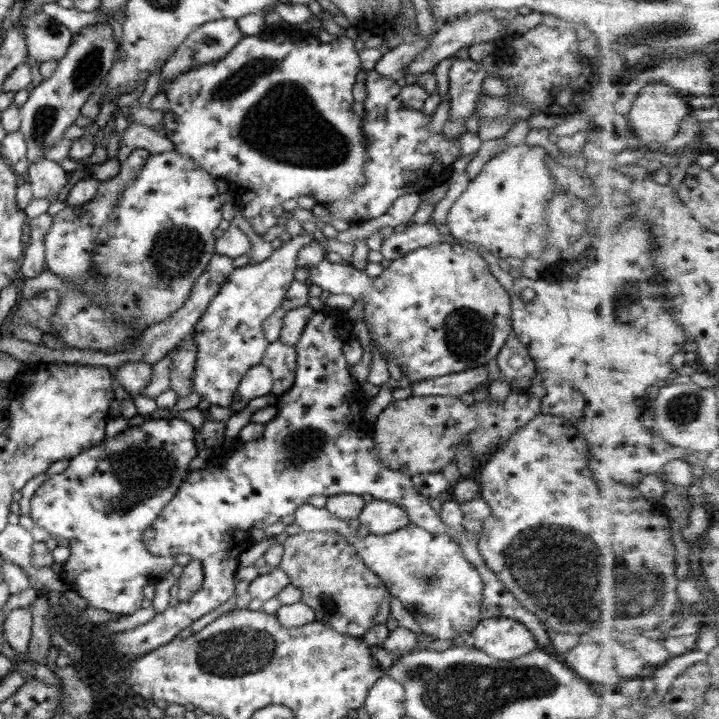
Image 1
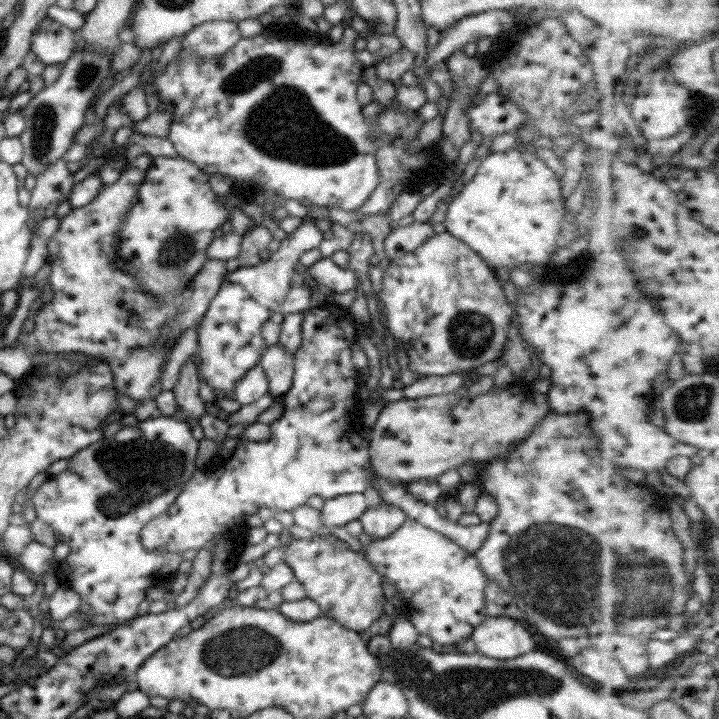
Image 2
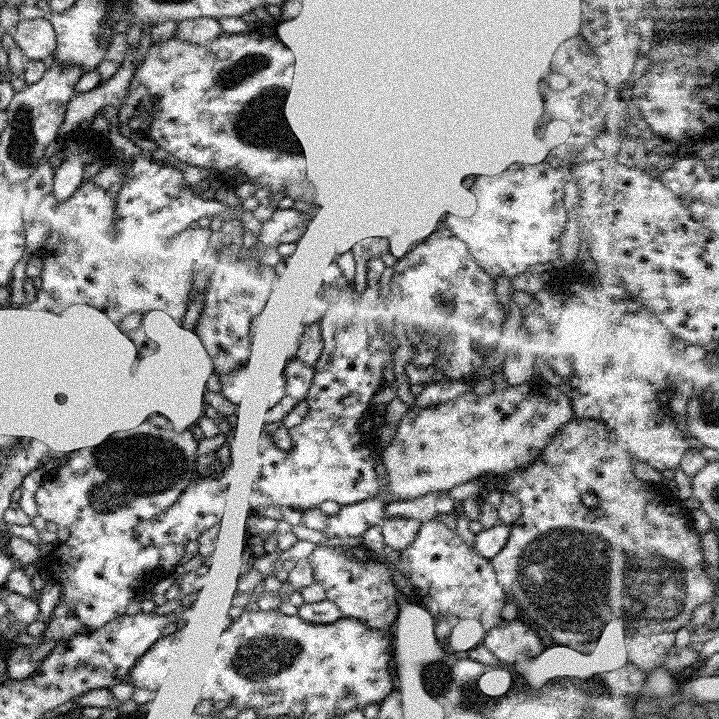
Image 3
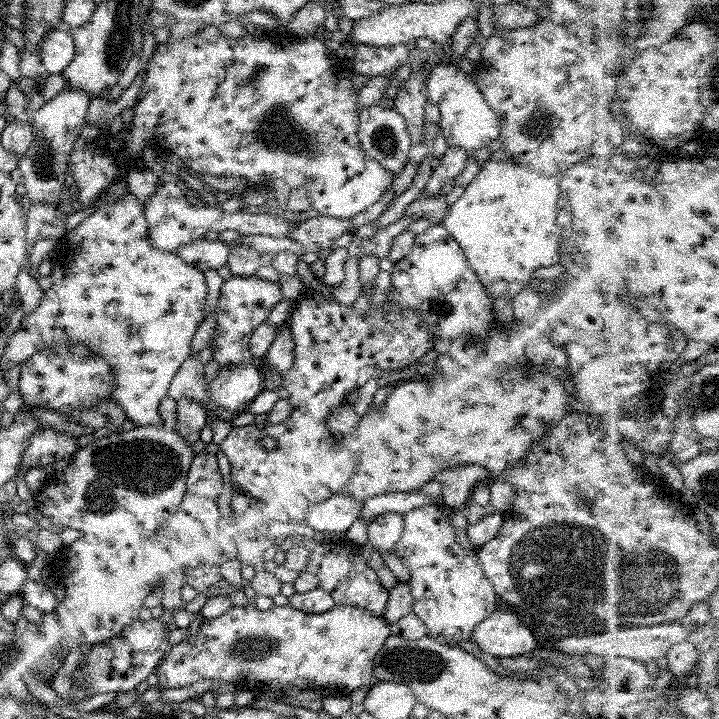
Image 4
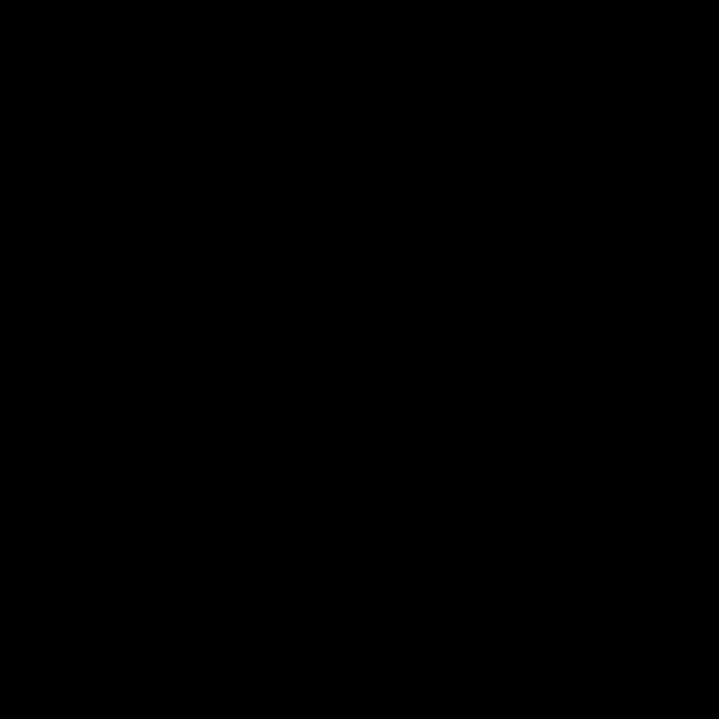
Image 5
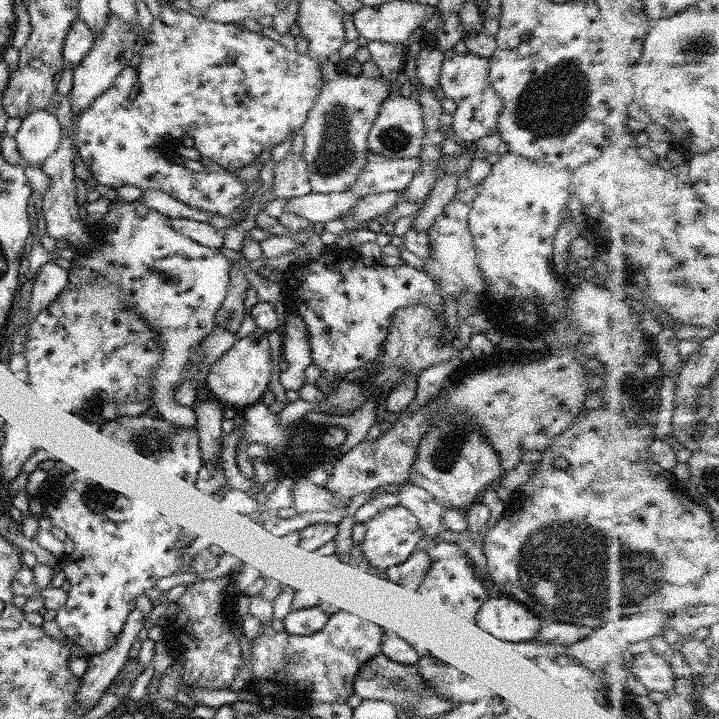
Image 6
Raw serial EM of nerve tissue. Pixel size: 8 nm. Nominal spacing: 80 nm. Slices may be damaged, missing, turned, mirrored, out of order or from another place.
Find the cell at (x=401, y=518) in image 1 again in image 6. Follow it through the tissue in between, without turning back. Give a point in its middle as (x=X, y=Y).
(x=390, y=537)

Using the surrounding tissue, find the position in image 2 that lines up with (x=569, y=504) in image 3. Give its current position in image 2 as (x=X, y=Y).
(x=555, y=500)

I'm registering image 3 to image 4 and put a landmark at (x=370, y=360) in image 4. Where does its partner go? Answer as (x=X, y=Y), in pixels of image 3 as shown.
(x=393, y=363)

